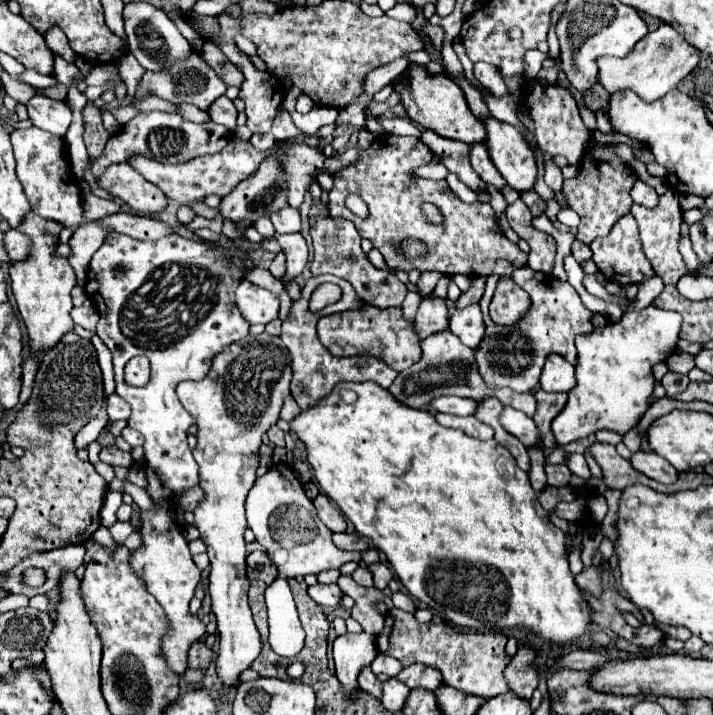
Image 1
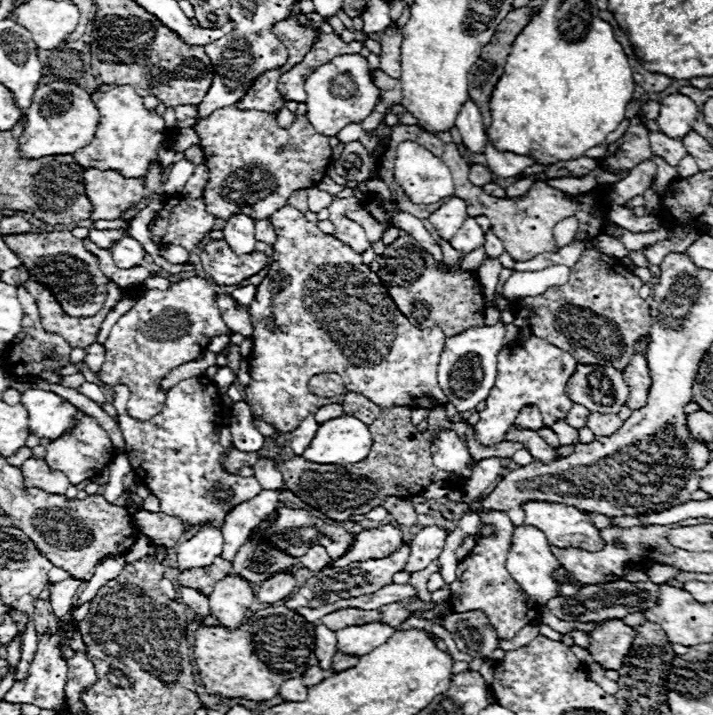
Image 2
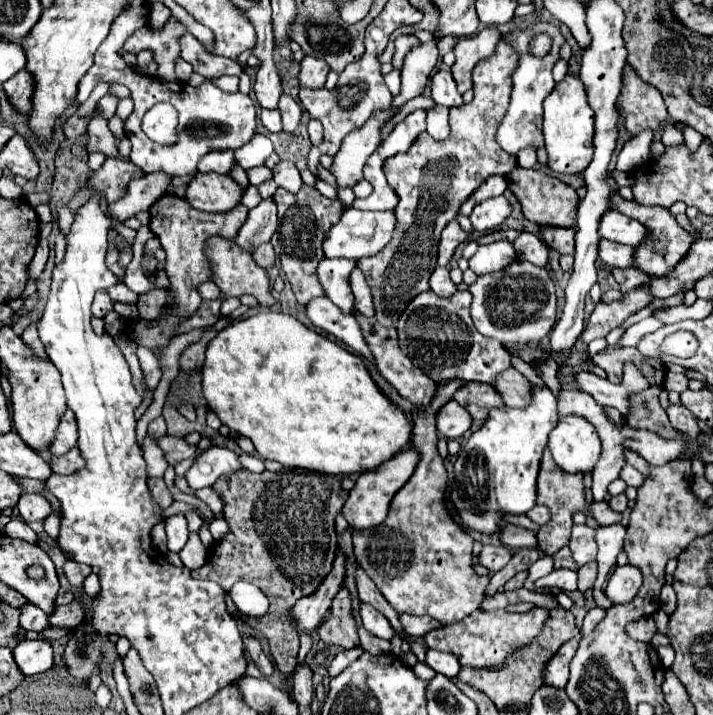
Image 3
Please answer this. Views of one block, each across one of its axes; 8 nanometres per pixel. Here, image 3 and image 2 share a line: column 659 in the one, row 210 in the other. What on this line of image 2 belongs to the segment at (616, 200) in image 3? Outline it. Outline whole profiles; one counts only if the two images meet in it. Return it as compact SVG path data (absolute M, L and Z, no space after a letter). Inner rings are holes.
M236 106L218 108L210 116L194 124L194 130L200 138L205 153L208 182L202 194L206 210L222 220L228 220L232 214L246 214L254 220L270 218L272 212L286 206L286 200L294 190L316 186L324 176L332 158L330 138L318 134L306 116L296 116L296 122L290 128L278 128L276 116L258 110L240 110Z

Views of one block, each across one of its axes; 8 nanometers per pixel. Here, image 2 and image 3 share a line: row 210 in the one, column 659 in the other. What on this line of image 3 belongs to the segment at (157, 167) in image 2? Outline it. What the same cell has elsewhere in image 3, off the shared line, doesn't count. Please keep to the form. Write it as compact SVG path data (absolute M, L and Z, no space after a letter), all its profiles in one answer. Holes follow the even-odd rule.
M630 66L624 68L622 82L618 112L624 114L624 126L632 136L640 134L644 128L656 130L668 120L662 94L654 86L642 82Z

